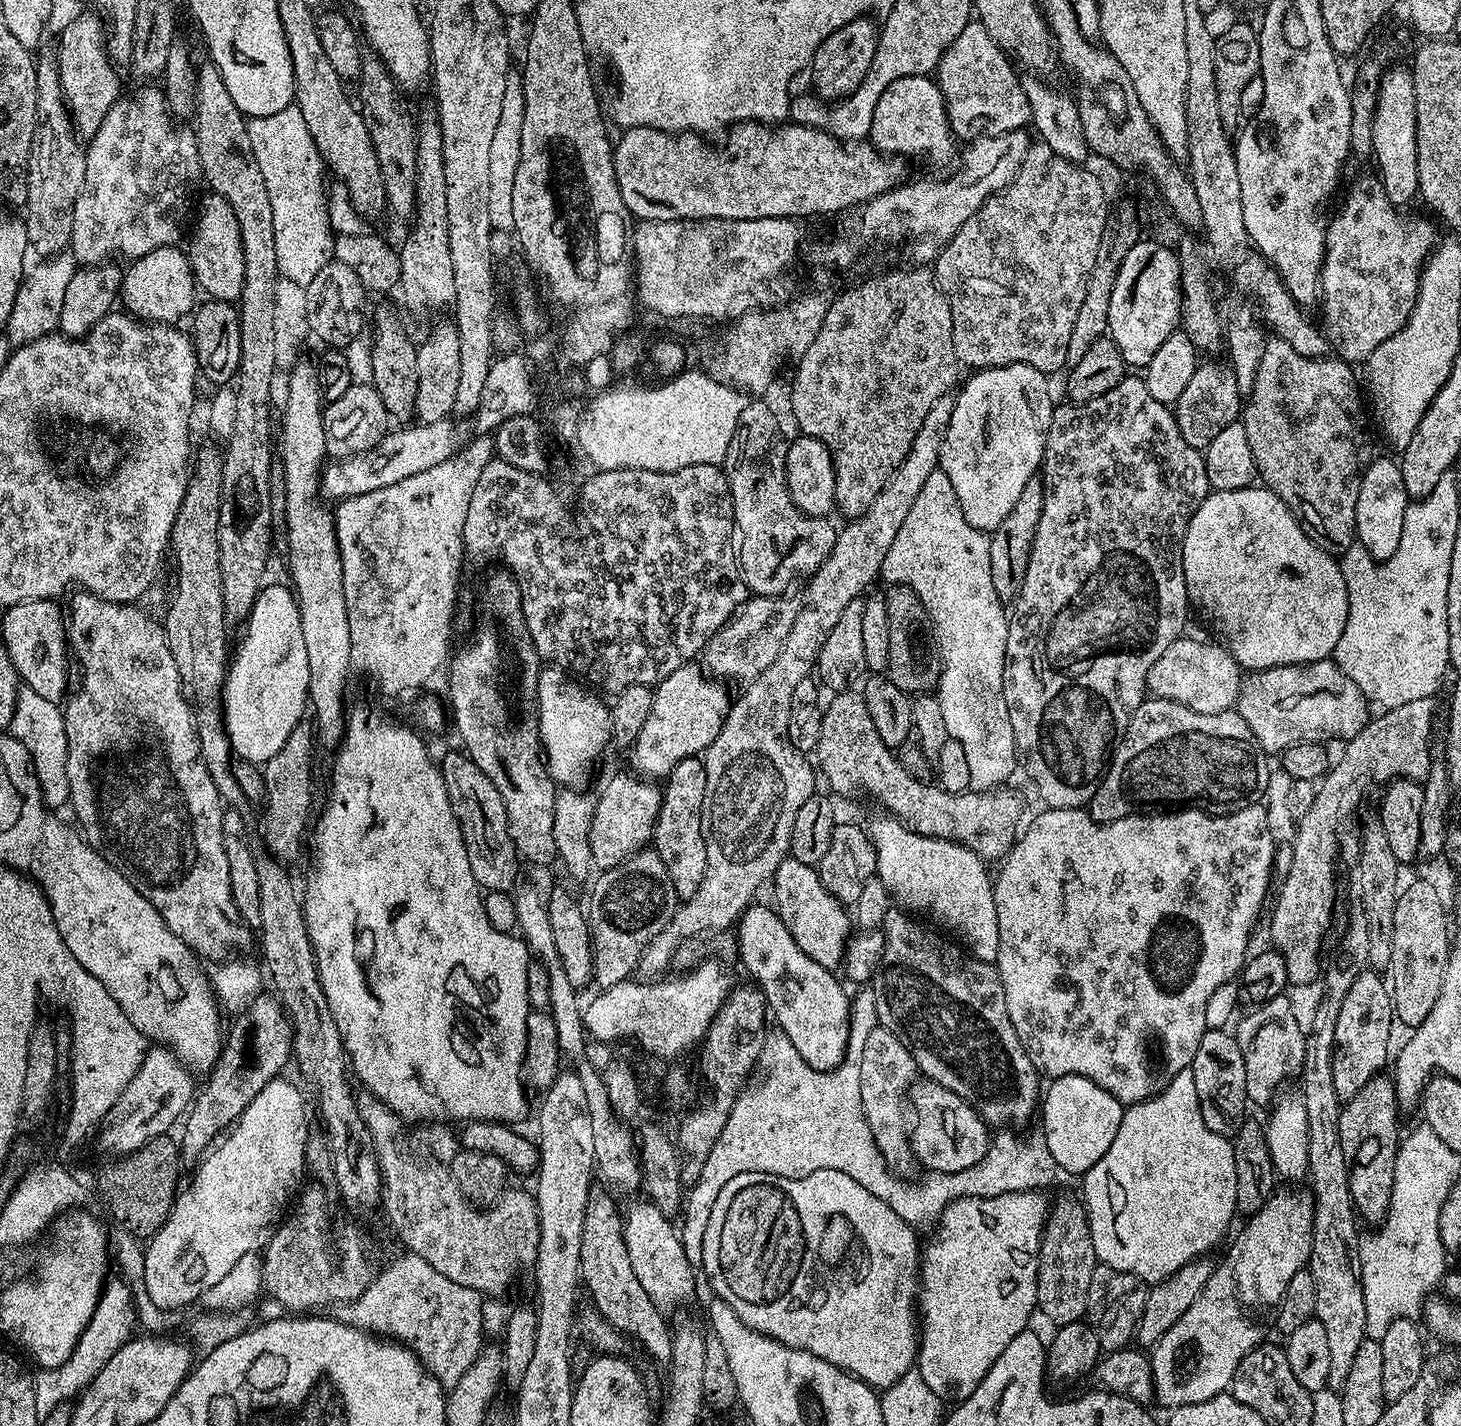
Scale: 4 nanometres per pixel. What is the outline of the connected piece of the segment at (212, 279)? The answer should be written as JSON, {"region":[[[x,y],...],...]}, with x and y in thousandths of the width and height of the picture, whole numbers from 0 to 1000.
{"region":[[[143,134],[138,140],[136,140],[136,150],[133,157],[133,161],[130,167],[130,171],[127,173],[129,183],[131,184],[131,191],[133,192],[135,201],[140,204],[144,210],[151,211],[157,211],[161,212],[164,211],[166,201],[168,199],[168,184],[166,179],[165,164],[163,161],[163,153],[160,151],[160,147],[151,137],[146,134]]]}

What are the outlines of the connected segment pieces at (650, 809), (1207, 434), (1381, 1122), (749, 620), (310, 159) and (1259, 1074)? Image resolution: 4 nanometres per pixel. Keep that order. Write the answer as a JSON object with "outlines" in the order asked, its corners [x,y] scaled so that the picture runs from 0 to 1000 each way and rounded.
{"outlines":[[[[428,541],[418,545],[414,548],[413,553],[407,559],[403,592],[405,605],[411,610],[423,607],[434,598],[443,595],[446,589],[446,583],[449,581],[449,574],[452,570],[452,550],[446,546]]],[[[819,255],[817,265],[812,270],[812,273],[806,278],[804,284],[806,302],[809,302],[809,307],[815,310],[815,313],[825,315],[834,304],[839,302],[839,299],[847,297],[850,292],[850,276],[843,257],[838,255]]],[[[943,753],[927,767],[927,770],[919,772],[916,784],[916,798],[919,809],[921,809],[923,831],[925,838],[925,846],[929,853],[939,860],[947,858],[951,837],[954,832],[954,815],[956,806],[958,804],[960,793],[958,785],[956,783],[956,759],[952,754]]],[[[515,417],[487,445],[480,458],[481,468],[488,475],[496,478],[518,477],[522,470],[533,461],[533,456],[535,456],[535,450],[538,450],[538,445],[541,445],[541,439],[543,439],[546,428],[546,424],[542,424],[537,418]]],[[[202,73],[189,80],[172,82],[169,94],[187,148],[188,177],[191,191],[192,194],[211,201],[218,190],[229,181],[230,165],[225,156],[224,115]]],[[[881,698],[873,698],[869,703],[858,706],[855,712],[849,715],[849,719],[845,721],[845,726],[847,734],[850,736],[850,742],[853,745],[853,767],[858,775],[870,775],[875,766],[880,762],[882,757],[889,755],[891,742],[893,741],[893,722],[890,721],[890,715],[887,713],[887,707],[882,702]]]]}

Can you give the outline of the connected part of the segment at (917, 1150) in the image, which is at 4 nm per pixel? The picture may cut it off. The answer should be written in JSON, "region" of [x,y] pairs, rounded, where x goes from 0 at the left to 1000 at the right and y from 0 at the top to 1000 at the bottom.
{"region":[[[628,757],[624,766],[623,774],[627,776],[627,785],[626,783],[626,790],[623,794],[624,800],[624,808],[627,811],[629,818],[635,822],[655,822],[661,820],[669,815],[676,809],[678,802],[678,791],[674,785],[668,781],[663,774],[656,767],[648,764],[648,762],[641,760],[637,757]]]}

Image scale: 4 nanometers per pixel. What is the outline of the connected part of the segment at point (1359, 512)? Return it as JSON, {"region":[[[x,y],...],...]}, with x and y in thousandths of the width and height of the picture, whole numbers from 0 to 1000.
{"region":[[[943,319],[936,325],[936,329],[932,332],[932,341],[930,341],[930,355],[928,356],[928,377],[940,392],[945,394],[951,393],[957,386],[957,380],[960,377],[960,366],[962,363],[962,358],[965,349],[962,344],[962,338],[960,338],[960,330],[955,322]]]}

